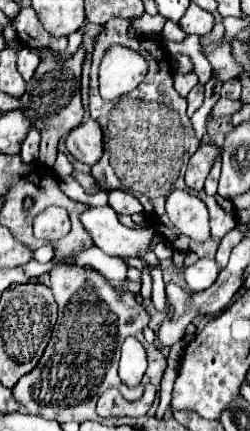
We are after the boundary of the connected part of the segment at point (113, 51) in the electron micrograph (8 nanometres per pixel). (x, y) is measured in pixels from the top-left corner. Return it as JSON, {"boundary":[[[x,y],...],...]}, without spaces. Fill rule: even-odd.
{"boundary":[[[110,45],[98,67],[100,97],[106,101],[132,93],[148,71],[148,61],[124,45]]]}

